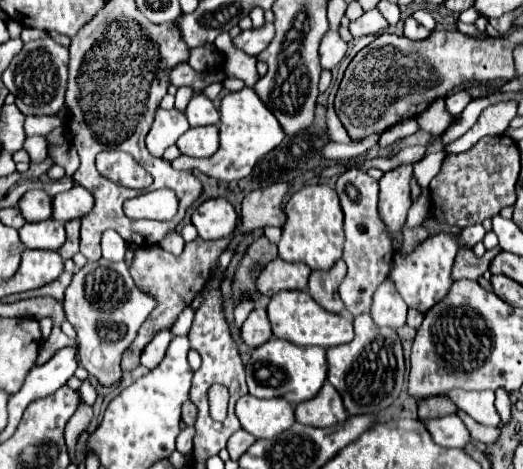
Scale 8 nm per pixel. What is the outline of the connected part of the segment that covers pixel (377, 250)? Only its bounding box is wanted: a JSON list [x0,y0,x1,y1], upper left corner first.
[336,169,396,317]

